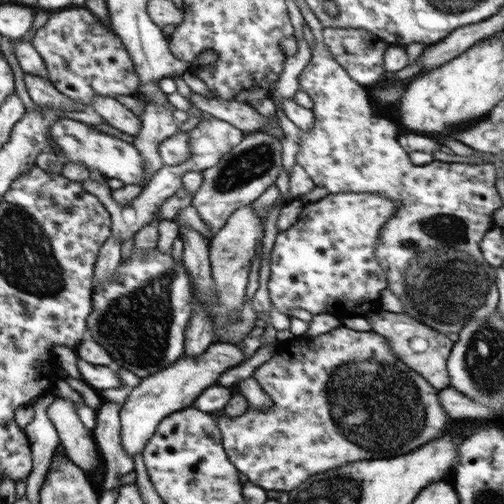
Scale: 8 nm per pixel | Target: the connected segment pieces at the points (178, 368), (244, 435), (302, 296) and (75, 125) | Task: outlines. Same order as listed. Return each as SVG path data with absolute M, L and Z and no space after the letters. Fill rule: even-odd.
M216 342L210 344L202 354L196 357L184 355L176 363L170 364L168 369L142 379L130 392L119 412L120 441L126 454L133 459L133 456L142 453L146 442L154 436L155 429L164 418L173 412L189 408L204 390L218 384L225 371L244 362L244 353L237 345Z
M342 326L320 336L312 338L294 336L291 339L277 342L275 345L277 351L273 354L272 358L268 362L264 362L262 366L258 366L253 375L262 391L270 397L270 401L274 403L274 406L268 411L256 410L256 408L249 407L248 411L243 412L239 417L227 417L221 413L217 414L218 427L221 428L222 436L224 436L224 447L226 452L228 452L229 458L236 464L237 469L248 477L252 484L260 486L264 490L290 492L293 488L302 484L308 476L325 471L326 469L342 466L346 462L349 463L362 459L392 458L412 452L422 445L428 444L430 440L438 438L440 434L444 434L444 430L453 422L444 409L442 409L440 401L438 401L440 391L436 391L434 387L430 386L430 382L422 379L418 373L408 368L405 363L402 363L392 352L388 341L371 330L368 332L358 332L357 330ZM362 426L368 426L368 436L360 436L358 434Z
M340 192L338 194L328 193L322 199L304 204L297 221L288 230L277 234L272 252L270 253L270 276L268 277L267 289L271 304L279 311L286 313L289 317L291 317L290 310L293 308L304 308L304 310L308 310L308 312L311 312L313 315L328 313L340 316L366 316L377 309L380 300L380 292L382 292L384 288L387 288L387 278L383 268L375 259L374 251L379 241L380 229L382 228L382 225L394 214L396 207L397 206L395 206L394 202L392 202L389 198L384 198L379 194L370 194L368 192Z
M60 117L52 126L50 136L60 148L59 157L65 163L78 163L92 170L98 170L106 178L118 178L127 184L139 185L145 179L144 159L140 156L138 149L130 142L120 139L118 136L108 135L102 131L92 129L90 125Z

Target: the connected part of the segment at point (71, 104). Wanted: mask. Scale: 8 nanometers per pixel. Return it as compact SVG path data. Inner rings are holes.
M25 73L24 80L27 91L35 104L43 104L50 108L65 108L67 111L86 111L90 107L86 105L82 106L82 104L64 96L49 79Z

